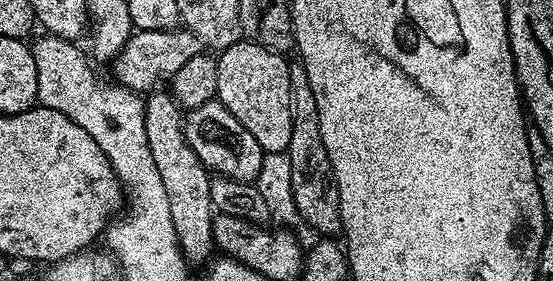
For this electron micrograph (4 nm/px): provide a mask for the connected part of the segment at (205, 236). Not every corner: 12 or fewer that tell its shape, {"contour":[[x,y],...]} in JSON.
{"contour":[[167,90],[145,100],[145,134],[184,260],[213,256],[212,173]]}

